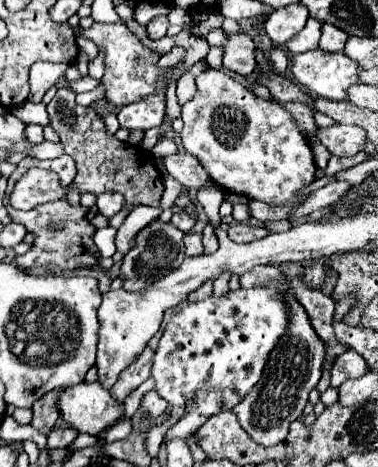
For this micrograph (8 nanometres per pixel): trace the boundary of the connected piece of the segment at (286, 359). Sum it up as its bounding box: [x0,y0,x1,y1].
[233,297,325,447]

